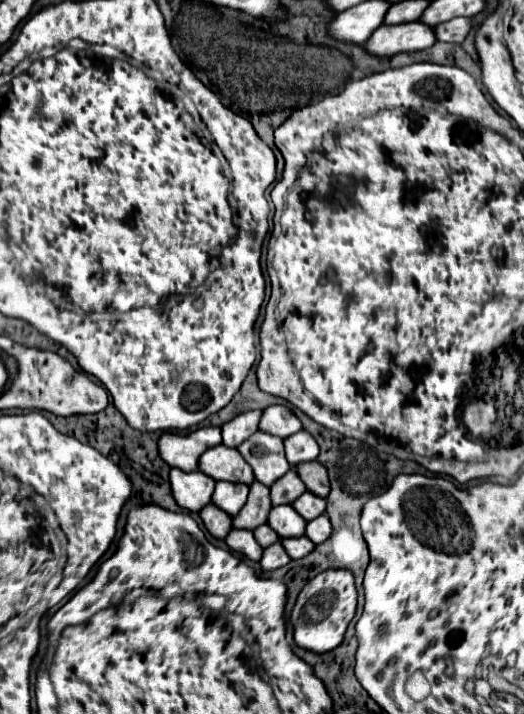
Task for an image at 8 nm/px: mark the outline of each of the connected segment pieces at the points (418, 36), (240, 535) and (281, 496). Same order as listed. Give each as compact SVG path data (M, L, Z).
M407 22L397 26L379 26L363 44L363 48L371 56L395 56L399 52L419 52L433 44L433 28L421 22Z
M231 530L225 538L227 546L235 552L241 552L243 556L247 556L249 560L255 560L259 562L261 560L261 554L263 554L263 548L257 544L253 532L249 530Z
M289 470L269 490L271 490L271 504L281 506L281 504L291 504L291 500L299 498L305 492L305 486L297 476L297 472Z

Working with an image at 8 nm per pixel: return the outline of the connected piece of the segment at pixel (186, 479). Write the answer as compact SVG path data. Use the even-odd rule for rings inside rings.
M173 468L169 472L169 482L175 502L189 512L199 512L203 506L211 502L215 480L211 480L199 470L183 472Z

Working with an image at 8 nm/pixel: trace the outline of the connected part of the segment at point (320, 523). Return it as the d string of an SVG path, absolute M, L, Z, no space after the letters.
M323 514L323 516L307 522L305 536L307 536L309 540L313 540L313 544L325 542L325 540L331 536L331 522L329 522L329 518Z

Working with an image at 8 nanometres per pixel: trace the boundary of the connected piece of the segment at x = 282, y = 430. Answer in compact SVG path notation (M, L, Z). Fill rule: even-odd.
M269 406L261 414L259 430L279 438L287 438L301 430L301 422L287 406Z

